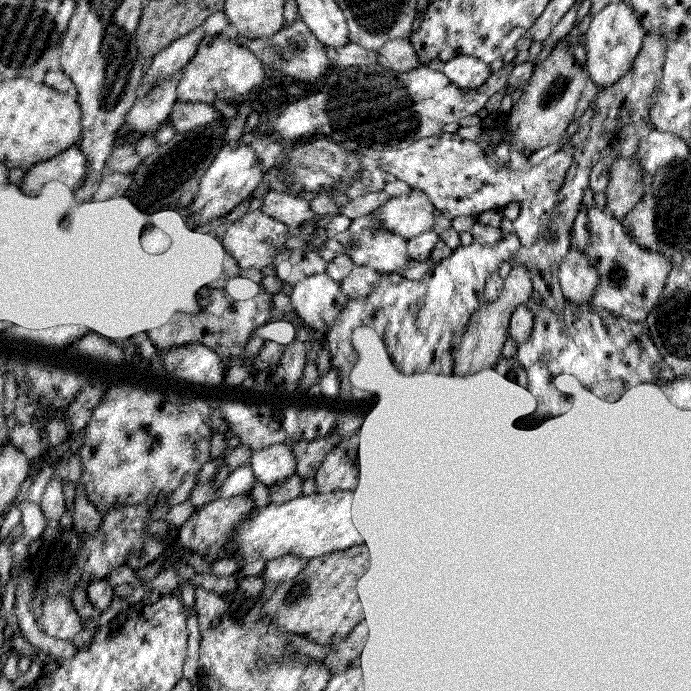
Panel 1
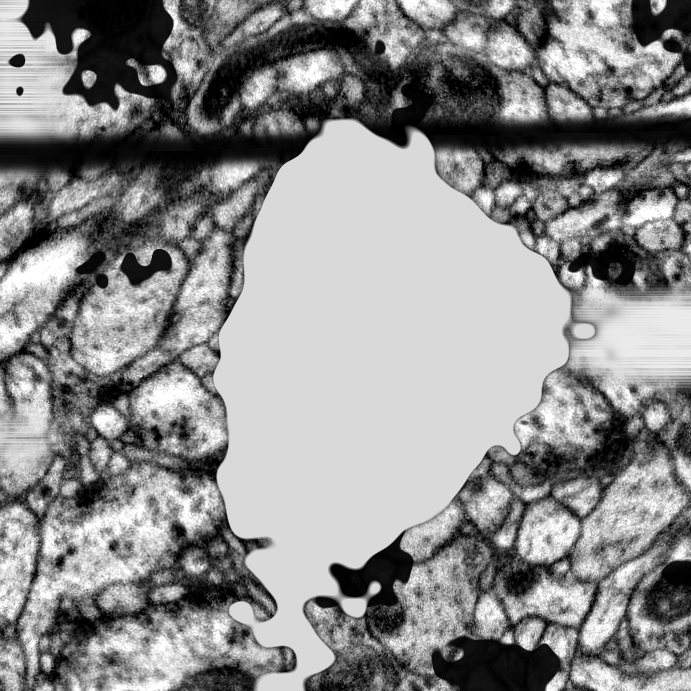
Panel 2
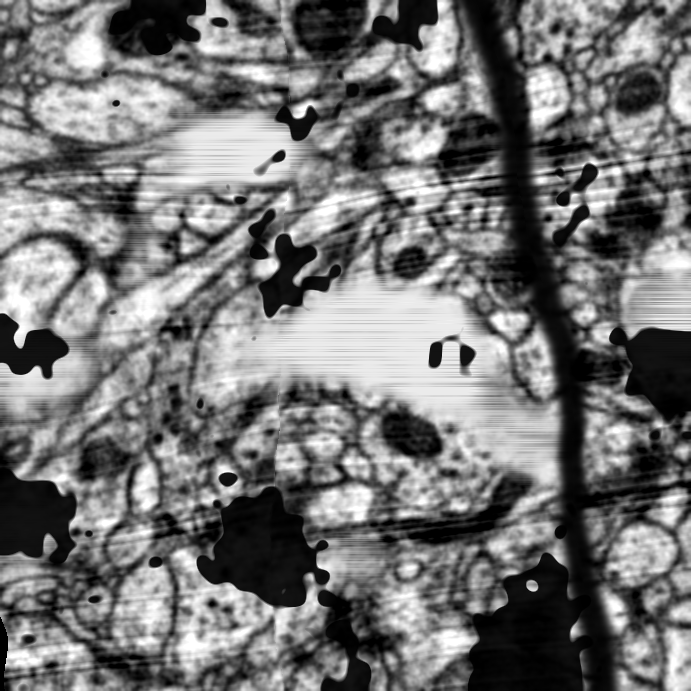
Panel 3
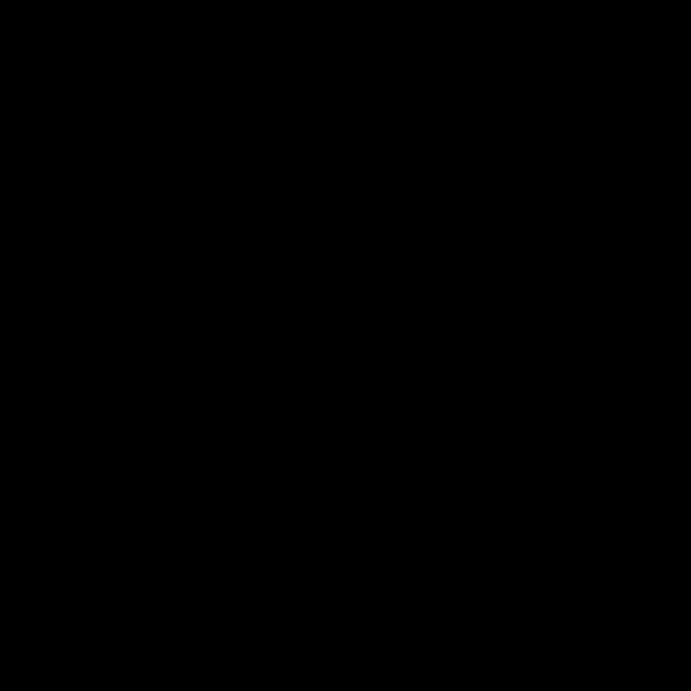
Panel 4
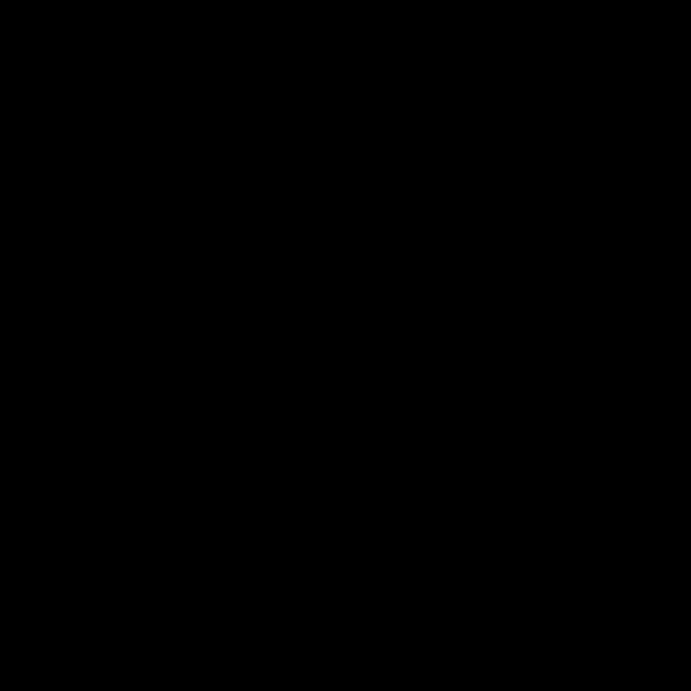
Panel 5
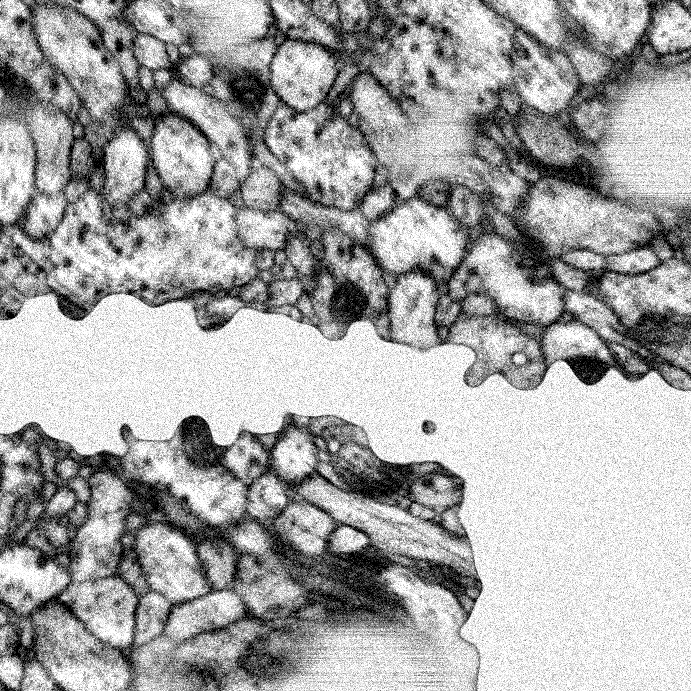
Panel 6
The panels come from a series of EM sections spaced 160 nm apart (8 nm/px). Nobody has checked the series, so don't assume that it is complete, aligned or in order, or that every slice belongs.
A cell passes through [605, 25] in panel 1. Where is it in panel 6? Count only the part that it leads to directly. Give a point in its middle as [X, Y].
[8, 167]

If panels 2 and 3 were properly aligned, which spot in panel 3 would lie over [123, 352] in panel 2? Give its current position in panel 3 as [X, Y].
[231, 398]

